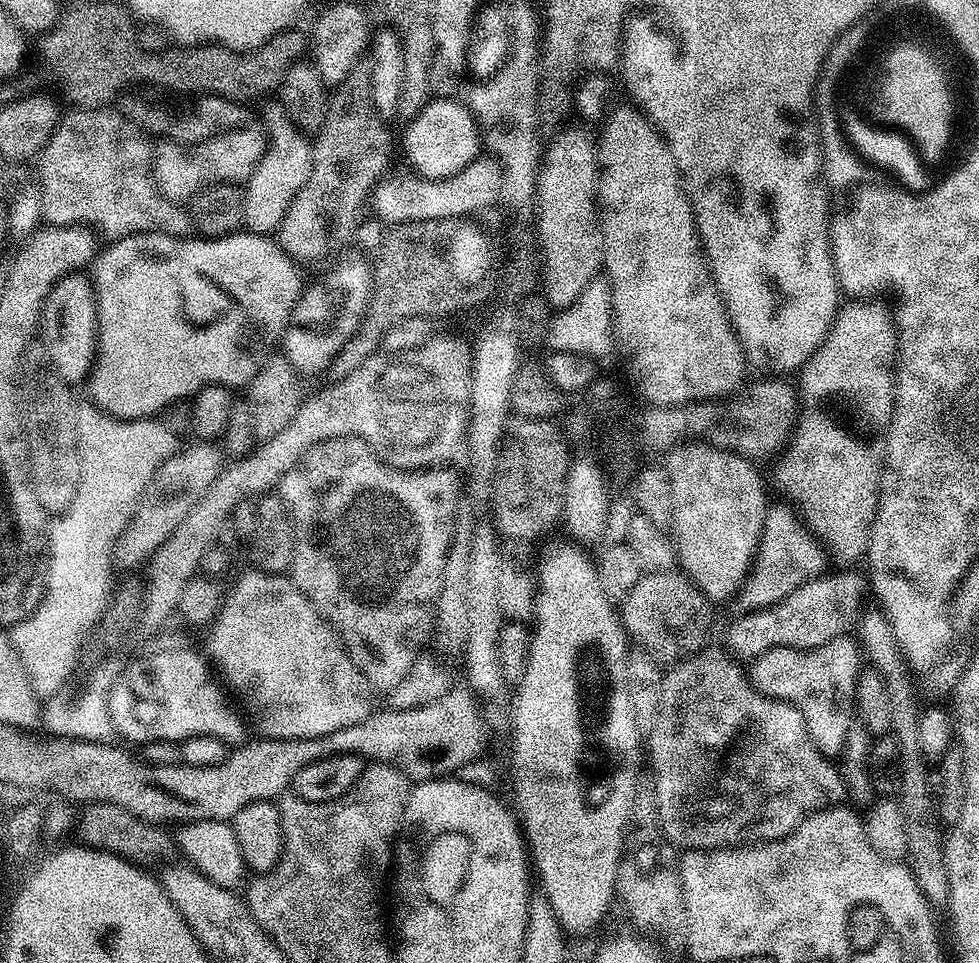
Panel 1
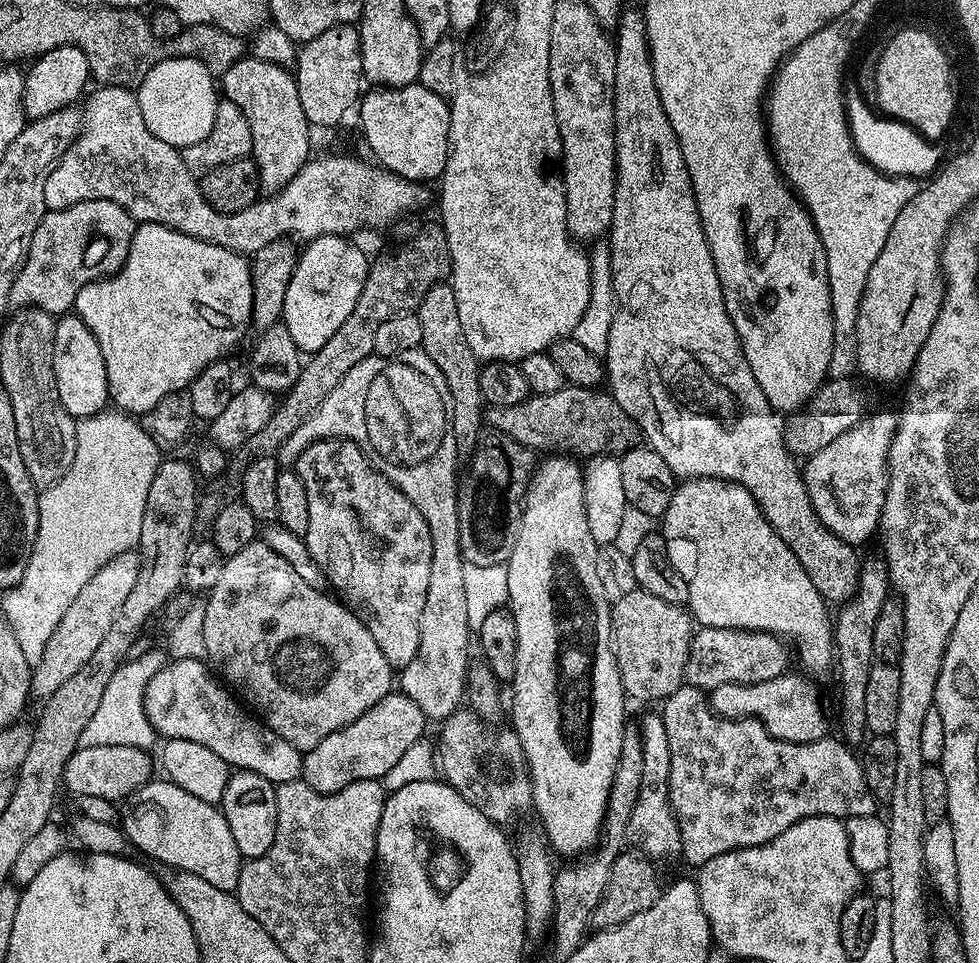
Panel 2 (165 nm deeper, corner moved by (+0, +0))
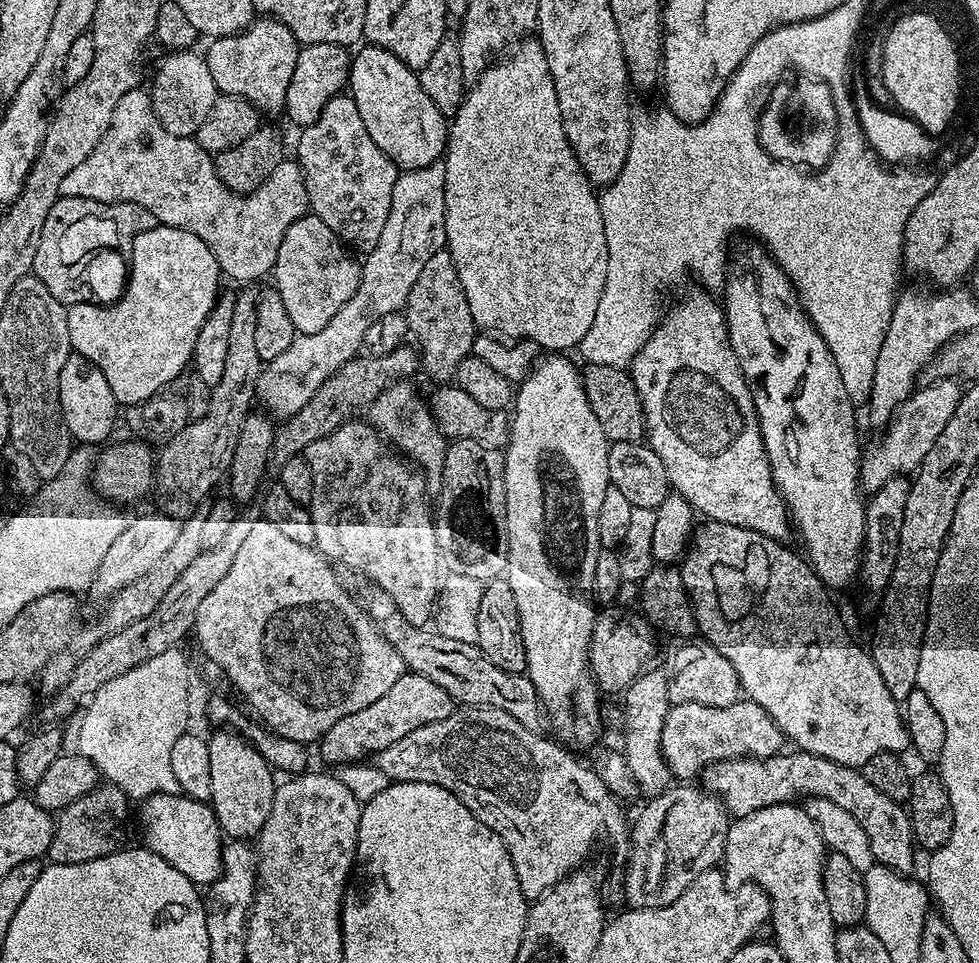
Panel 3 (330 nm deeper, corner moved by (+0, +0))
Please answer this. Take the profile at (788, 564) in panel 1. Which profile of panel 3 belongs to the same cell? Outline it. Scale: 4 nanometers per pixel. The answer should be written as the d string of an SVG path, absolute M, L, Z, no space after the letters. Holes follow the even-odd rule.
M951 379L933 380L923 386L917 387L900 405L894 419L883 429L884 441L877 448L863 449L860 457L860 486L865 493L877 492L893 476L907 477L915 473L926 454L930 454L930 446L938 442L938 434L946 430L946 422L950 422L960 401L961 385L955 379Z

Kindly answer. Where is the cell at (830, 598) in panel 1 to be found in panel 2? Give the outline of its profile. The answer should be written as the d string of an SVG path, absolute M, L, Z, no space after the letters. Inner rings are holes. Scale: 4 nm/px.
M697 627L692 634L692 645L690 646L690 658L688 665L684 671L687 683L691 687L699 688L701 690L711 690L718 686L726 686L730 682L738 682L739 684L753 684L754 682L770 682L770 678L778 678L783 676L785 672L789 671L790 664L788 664L788 656L790 660L790 648L785 641L781 640L779 636L772 636L768 632L751 632L750 630L742 630L741 628L701 628Z

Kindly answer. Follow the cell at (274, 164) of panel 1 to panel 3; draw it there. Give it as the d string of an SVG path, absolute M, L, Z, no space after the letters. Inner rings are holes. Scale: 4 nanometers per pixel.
M256 18L250 27L238 34L215 37L209 44L212 45L206 51L206 59L217 93L250 100L261 114L284 112L286 90L290 90L290 78L294 78L294 66L298 66L302 45L286 26L282 26L282 22Z

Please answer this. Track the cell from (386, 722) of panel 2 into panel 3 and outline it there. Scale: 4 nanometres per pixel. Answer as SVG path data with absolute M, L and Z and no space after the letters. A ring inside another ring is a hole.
M405 671L404 675L377 698L370 706L358 710L358 714L346 714L342 722L334 722L330 730L322 737L324 756L333 760L333 765L355 764L375 757L376 753L386 750L388 744L398 742L410 730L418 730L418 726L426 726L435 720L446 718L454 711L454 702L442 686L422 678L417 672Z

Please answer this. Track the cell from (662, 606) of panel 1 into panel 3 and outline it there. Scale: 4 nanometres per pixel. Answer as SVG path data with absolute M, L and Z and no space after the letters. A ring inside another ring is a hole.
M608 606L597 615L596 625L594 626L594 634L590 642L590 654L588 661L592 667L592 676L596 680L596 687L601 693L608 692L619 693L621 690L628 687L632 683L635 676L639 676L645 668L653 663L652 655L656 652L656 636L651 624L639 611L636 612L619 612L619 607Z

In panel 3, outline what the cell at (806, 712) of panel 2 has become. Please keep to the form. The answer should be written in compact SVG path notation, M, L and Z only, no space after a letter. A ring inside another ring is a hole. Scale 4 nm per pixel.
M741 698L730 706L702 706L700 702L682 702L673 704L666 716L666 726L662 726L662 754L668 763L668 769L673 777L680 782L688 782L692 775L703 773L708 765L719 760L733 760L739 756L754 756L758 760L765 760L767 756L781 755L782 746L786 741L782 730L754 701Z

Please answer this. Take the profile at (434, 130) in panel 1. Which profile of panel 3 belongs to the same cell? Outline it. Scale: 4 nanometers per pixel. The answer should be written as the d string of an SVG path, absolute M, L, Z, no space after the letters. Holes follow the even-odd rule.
M371 46L360 50L351 57L347 87L378 150L400 170L437 163L448 147L450 124L422 90L419 75L386 50Z

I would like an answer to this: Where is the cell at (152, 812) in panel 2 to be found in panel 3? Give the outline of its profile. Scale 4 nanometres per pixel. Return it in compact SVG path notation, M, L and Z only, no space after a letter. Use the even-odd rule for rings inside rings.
M159 792L157 795L148 796L141 803L142 832L144 834L143 845L152 852L158 854L164 861L168 862L179 873L186 878L190 878L197 886L210 886L216 881L223 872L223 845L224 840L217 822L216 815L213 813L211 805L205 801L190 799L183 793Z

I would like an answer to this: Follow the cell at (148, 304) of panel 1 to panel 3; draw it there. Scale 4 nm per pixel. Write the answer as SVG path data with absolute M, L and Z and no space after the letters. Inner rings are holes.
M157 224L155 228L134 238L128 287L119 300L107 306L89 302L73 304L68 308L72 351L75 355L85 356L90 362L94 362L94 366L98 366L98 370L106 374L106 382L110 382L110 390L114 390L117 405L140 404L154 393L179 381L180 371L191 365L194 342L198 342L198 330L202 330L202 322L206 322L210 310L214 310L221 295L220 280L222 281L222 273L218 258L214 258L210 246L206 246L206 242L198 238L198 234Z

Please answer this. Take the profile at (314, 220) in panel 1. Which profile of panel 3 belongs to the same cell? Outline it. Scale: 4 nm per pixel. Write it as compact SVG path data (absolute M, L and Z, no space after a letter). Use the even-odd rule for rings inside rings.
M244 286L241 292L235 293L236 302L234 304L234 315L230 326L230 339L226 349L226 370L222 373L221 381L217 382L210 389L210 407L202 418L192 420L176 436L170 438L162 444L159 449L156 466L156 478L154 481L154 497L156 496L155 507L163 512L165 516L172 516L173 519L181 522L194 514L196 508L205 503L204 499L212 492L212 487L216 483L223 481L227 477L228 470L232 466L234 450L238 446L238 434L242 432L242 422L253 411L252 404L256 397L256 383L258 374L262 367L262 361L258 354L254 334L258 323L258 302L260 292L255 287Z

